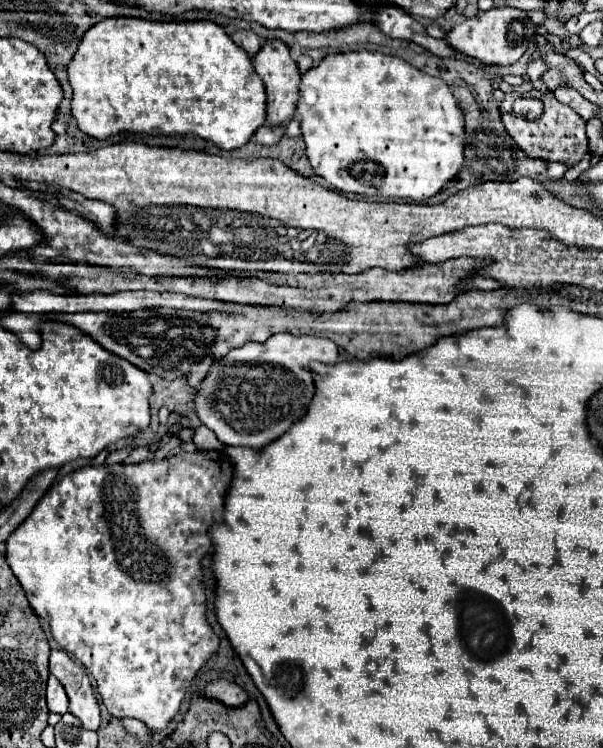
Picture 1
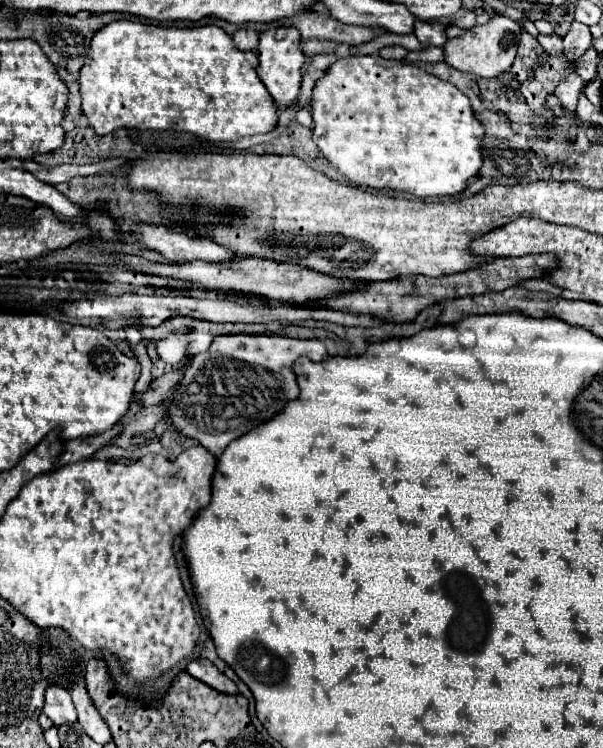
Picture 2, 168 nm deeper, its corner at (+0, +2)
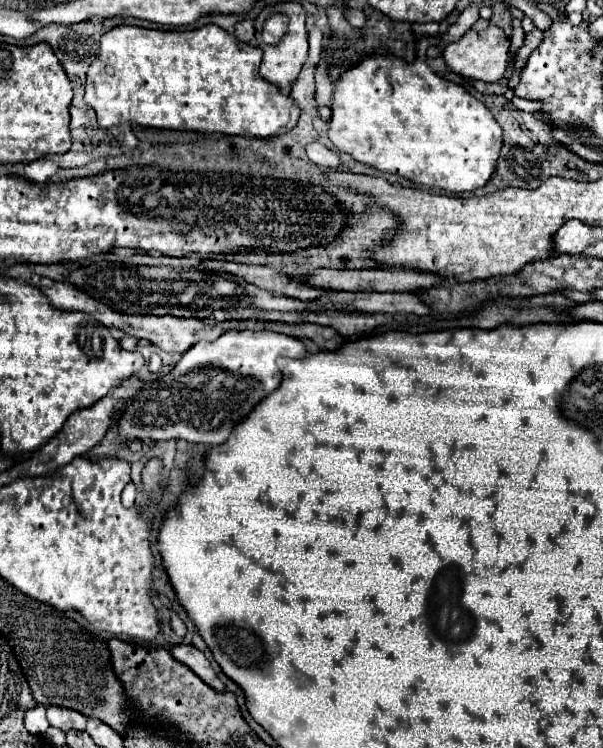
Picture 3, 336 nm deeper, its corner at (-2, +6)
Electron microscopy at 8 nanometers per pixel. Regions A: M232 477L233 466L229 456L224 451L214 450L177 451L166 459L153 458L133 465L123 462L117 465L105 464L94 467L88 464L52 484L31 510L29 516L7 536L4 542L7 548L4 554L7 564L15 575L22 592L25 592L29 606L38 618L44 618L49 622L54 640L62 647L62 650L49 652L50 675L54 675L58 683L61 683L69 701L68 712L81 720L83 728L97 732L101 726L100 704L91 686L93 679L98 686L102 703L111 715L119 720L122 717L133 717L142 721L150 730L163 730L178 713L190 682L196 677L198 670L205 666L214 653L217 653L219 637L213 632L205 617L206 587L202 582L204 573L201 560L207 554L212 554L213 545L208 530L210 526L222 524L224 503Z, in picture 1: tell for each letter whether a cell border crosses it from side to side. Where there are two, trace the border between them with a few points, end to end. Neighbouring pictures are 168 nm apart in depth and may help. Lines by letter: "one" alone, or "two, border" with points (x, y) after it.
A: two, border (62, 650), (65, 650), (74, 657), (84, 667), (91, 679)

